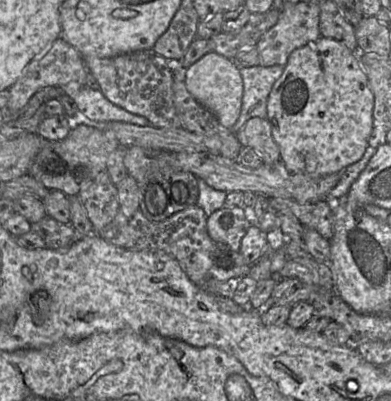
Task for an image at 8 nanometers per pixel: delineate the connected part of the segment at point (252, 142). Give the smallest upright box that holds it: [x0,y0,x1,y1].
[236,117,280,165]

